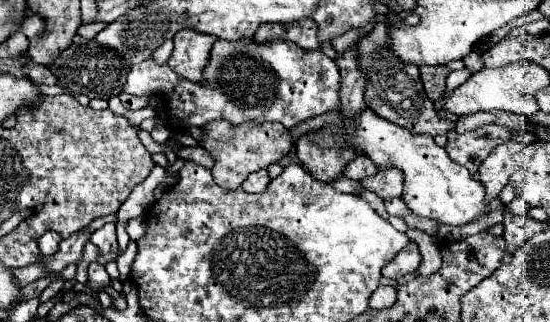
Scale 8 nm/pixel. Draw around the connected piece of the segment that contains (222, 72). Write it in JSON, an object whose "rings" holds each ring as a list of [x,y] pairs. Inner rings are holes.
{"rings":[[[217,40],[211,50],[209,64],[203,70],[201,82],[191,82],[185,78],[177,78],[177,74],[169,68],[169,64],[155,64],[153,56],[145,62],[133,66],[129,70],[123,92],[133,96],[163,96],[169,108],[169,120],[173,126],[181,126],[181,130],[189,130],[191,126],[203,128],[213,120],[227,120],[231,124],[243,122],[279,122],[285,128],[293,128],[301,120],[307,120],[315,114],[323,114],[329,110],[339,110],[339,70],[335,60],[327,58],[321,50],[307,52],[289,42],[273,42],[271,46],[261,46],[253,40]]]}

